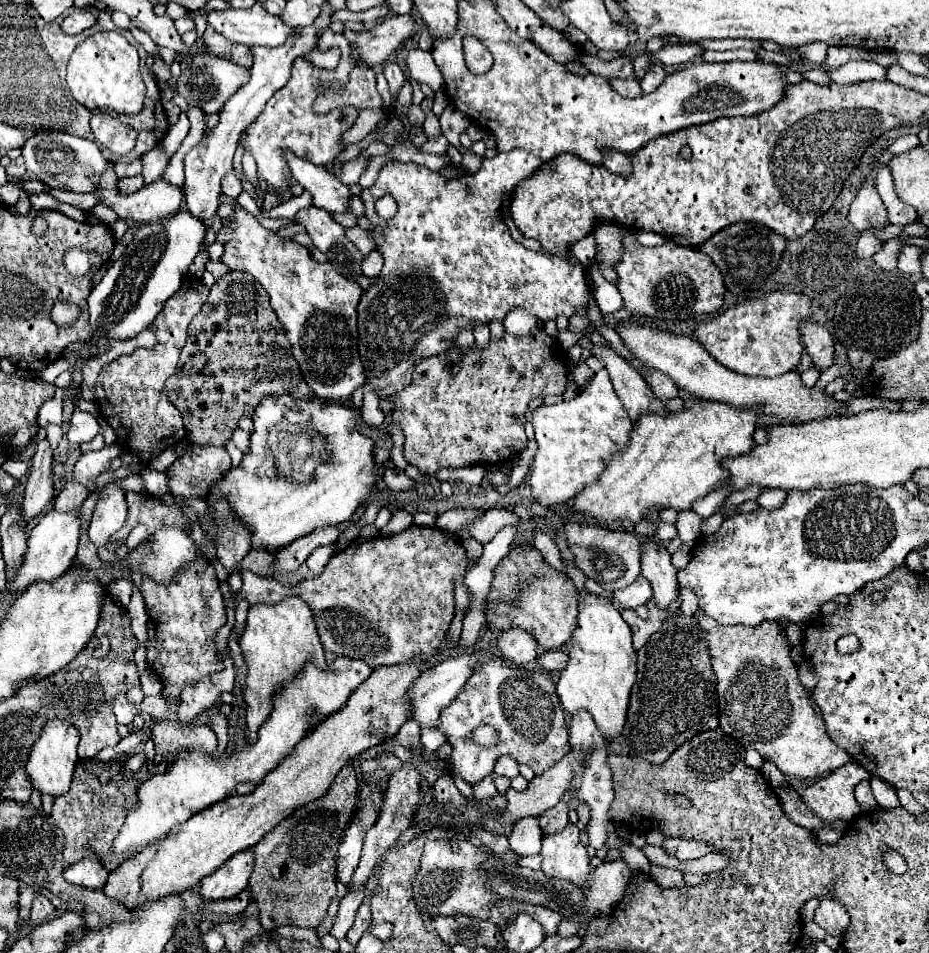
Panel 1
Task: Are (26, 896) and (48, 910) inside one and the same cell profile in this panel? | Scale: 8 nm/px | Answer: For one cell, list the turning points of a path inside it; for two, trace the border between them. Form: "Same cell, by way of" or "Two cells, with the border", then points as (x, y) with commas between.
Two cells, with the border (31, 919), (32, 902), (35, 901), (36, 896), (39, 896), (40, 893)

